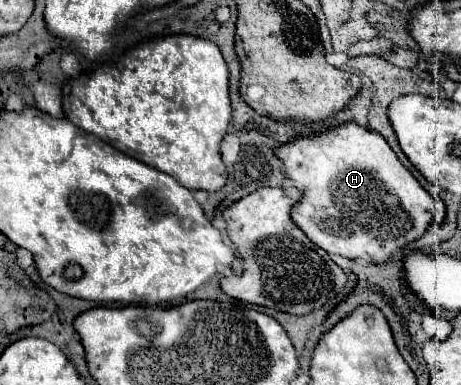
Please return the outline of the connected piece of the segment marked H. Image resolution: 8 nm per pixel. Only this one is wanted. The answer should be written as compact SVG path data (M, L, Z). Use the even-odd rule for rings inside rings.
M345 123L341 127L321 131L315 137L291 141L277 149L277 157L283 161L287 177L293 179L295 187L303 193L303 199L291 209L293 221L329 255L363 259L381 265L389 261L397 249L423 237L433 225L433 197L397 159L379 133L363 129L357 123Z

